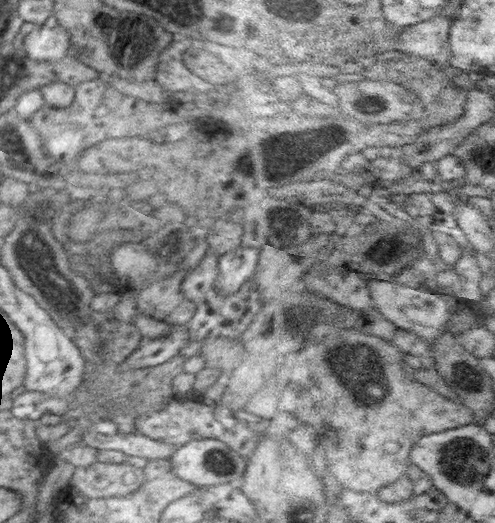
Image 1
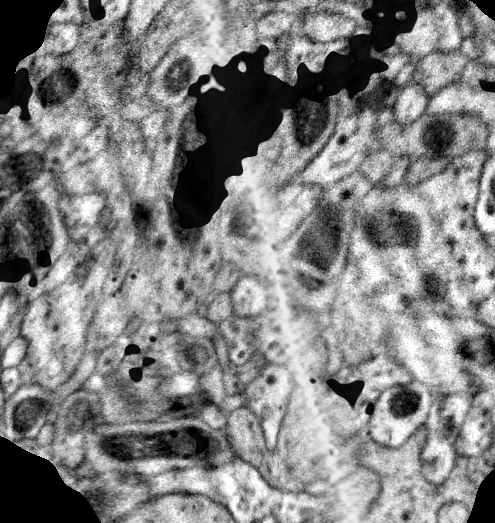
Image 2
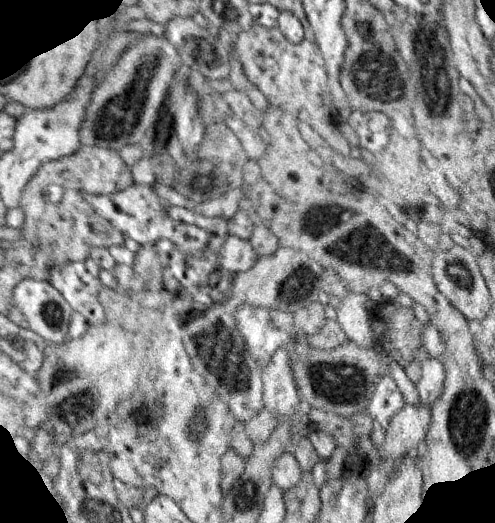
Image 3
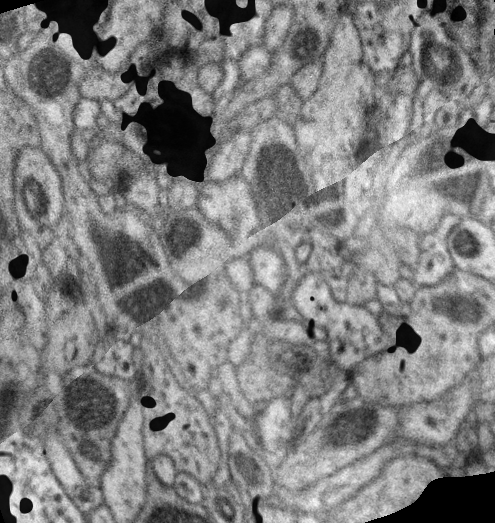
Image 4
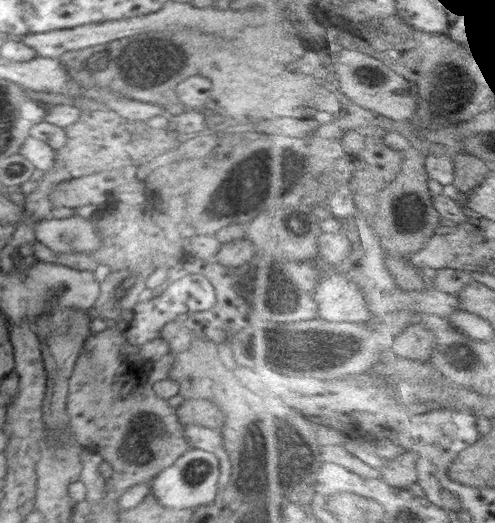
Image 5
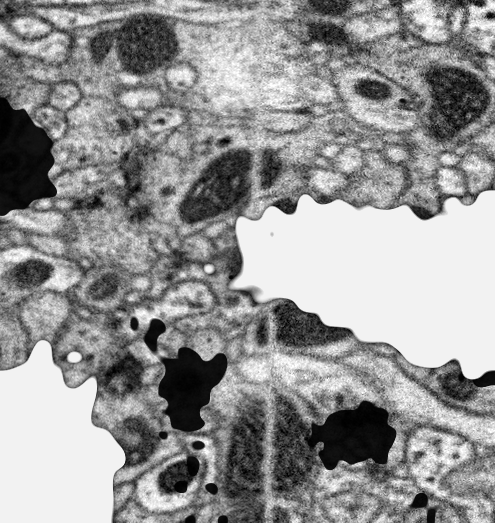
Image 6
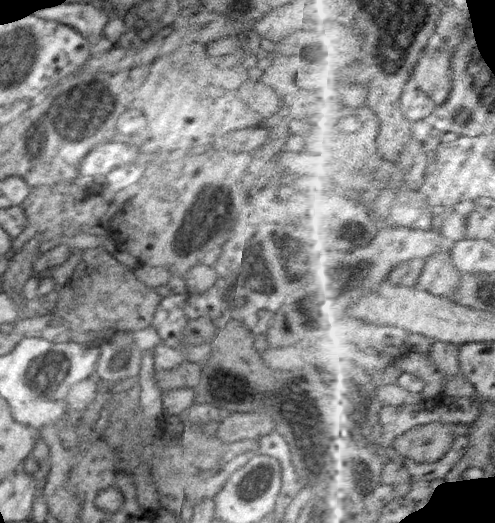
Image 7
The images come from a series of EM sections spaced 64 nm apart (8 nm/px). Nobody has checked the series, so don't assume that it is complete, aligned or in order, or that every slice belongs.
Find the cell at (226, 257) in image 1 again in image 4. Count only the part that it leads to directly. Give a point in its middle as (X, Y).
(270, 270)

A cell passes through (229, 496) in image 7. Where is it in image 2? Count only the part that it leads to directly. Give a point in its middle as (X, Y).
(402, 410)

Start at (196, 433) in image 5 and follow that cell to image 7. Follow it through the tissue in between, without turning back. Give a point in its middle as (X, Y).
(273, 445)

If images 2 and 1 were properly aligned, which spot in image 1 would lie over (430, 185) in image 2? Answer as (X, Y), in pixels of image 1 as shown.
(424, 391)

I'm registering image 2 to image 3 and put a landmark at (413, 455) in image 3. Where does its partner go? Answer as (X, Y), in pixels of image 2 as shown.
(333, 6)

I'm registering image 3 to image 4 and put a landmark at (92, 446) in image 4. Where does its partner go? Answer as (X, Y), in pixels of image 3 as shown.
(361, 30)

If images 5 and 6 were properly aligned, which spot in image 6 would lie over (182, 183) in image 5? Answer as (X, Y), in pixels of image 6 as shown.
(164, 179)

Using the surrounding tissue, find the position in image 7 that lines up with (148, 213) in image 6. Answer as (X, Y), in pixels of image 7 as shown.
(144, 260)

